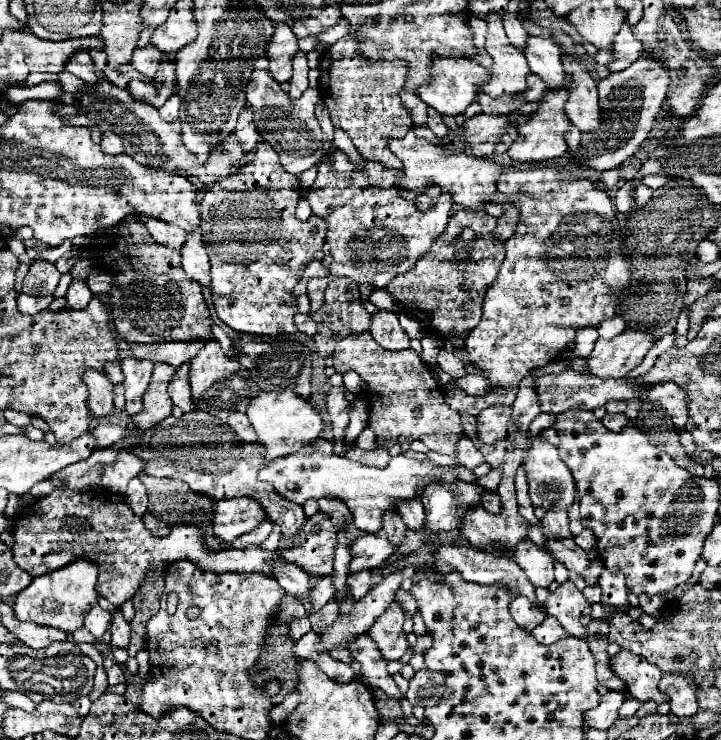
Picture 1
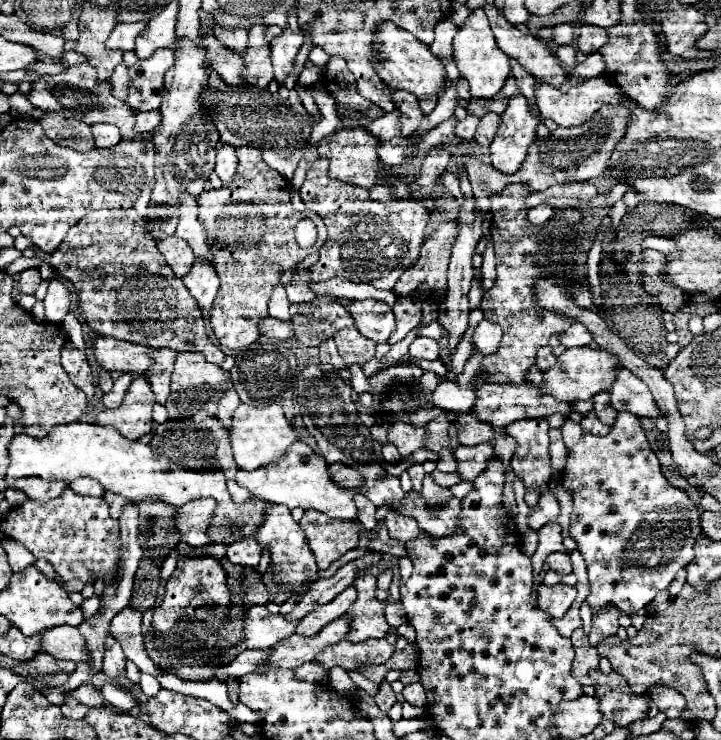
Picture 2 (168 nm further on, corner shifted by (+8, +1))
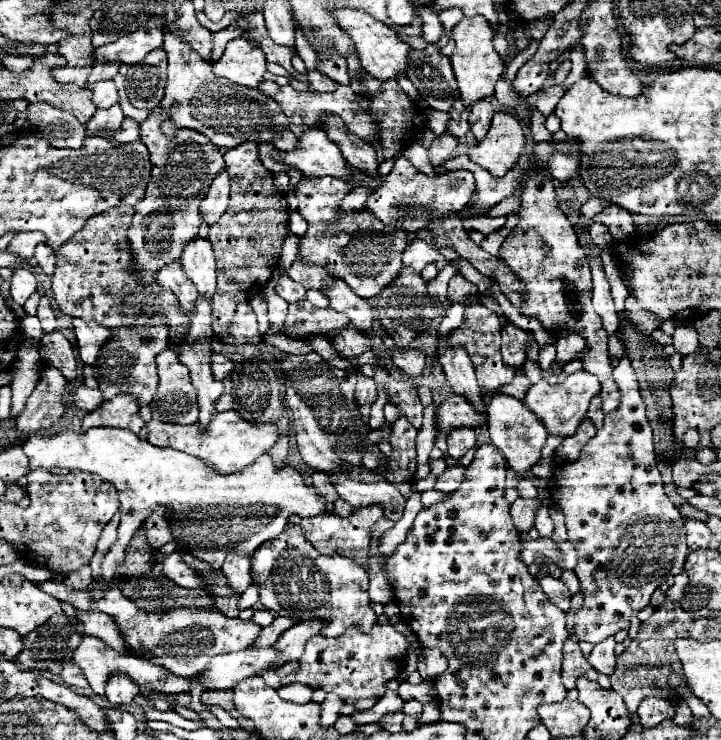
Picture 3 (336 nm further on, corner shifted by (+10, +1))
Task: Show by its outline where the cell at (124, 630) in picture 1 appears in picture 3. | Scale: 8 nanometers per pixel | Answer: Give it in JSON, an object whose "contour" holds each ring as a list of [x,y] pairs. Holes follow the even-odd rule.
{"contour":[[[112,676],[108,680],[108,686],[106,686],[106,698],[116,706],[124,706],[124,704],[130,704],[136,696],[140,694],[140,688],[136,684],[130,682],[130,678],[124,680],[124,676]]]}

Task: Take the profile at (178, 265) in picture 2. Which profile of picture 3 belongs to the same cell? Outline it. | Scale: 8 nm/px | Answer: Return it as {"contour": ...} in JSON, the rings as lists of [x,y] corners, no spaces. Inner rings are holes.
{"contour":[[[174,262],[166,268],[162,268],[158,272],[158,282],[162,284],[162,288],[170,290],[176,294],[178,298],[178,304],[180,304],[180,310],[190,318],[196,308],[194,308],[194,302],[198,298],[198,292],[194,290],[194,284],[184,276],[184,270],[182,270],[182,262]]]}

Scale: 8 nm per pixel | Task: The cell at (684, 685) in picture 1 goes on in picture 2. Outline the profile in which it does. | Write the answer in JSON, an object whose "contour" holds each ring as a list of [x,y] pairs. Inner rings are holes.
{"contour":[[[656,686],[648,690],[654,704],[658,706],[660,712],[664,712],[668,718],[678,718],[684,710],[684,696],[680,696],[680,692],[676,692],[674,688],[668,686]]]}

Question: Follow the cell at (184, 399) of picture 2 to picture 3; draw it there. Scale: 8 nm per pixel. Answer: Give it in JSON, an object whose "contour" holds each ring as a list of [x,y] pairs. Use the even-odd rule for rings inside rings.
{"contour":[[[168,348],[156,356],[160,386],[150,402],[152,418],[160,422],[190,424],[198,420],[196,388],[190,382],[188,368],[178,360],[178,352]]]}

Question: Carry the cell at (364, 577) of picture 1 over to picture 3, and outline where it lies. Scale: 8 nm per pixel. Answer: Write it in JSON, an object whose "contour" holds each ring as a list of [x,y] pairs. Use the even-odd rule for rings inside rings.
{"contour":[[[306,620],[306,622],[298,622],[292,628],[288,628],[274,644],[280,652],[286,652],[286,660],[282,660],[280,668],[288,662],[296,662],[304,652],[306,640],[314,634],[320,634],[322,626],[324,626],[322,620]]]}

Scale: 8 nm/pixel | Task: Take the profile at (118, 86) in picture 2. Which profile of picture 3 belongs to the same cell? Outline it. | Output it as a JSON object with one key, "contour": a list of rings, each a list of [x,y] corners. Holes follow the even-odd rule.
{"contour":[[[104,80],[104,82],[96,82],[92,86],[92,102],[96,104],[96,108],[110,108],[112,104],[118,104],[118,90],[114,86],[114,82]]]}

